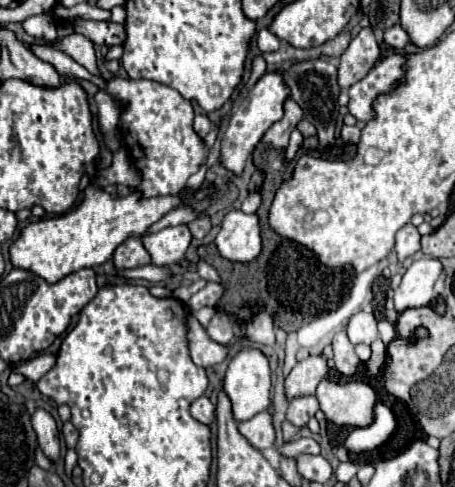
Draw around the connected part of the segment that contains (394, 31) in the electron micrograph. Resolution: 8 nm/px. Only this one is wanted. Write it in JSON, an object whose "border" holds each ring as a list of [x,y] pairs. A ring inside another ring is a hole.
{"border":[[[394,25],[394,27],[386,29],[384,41],[386,41],[394,51],[400,51],[400,49],[404,49],[404,47],[410,43],[410,37],[408,37],[408,31],[402,29],[402,25]]]}

